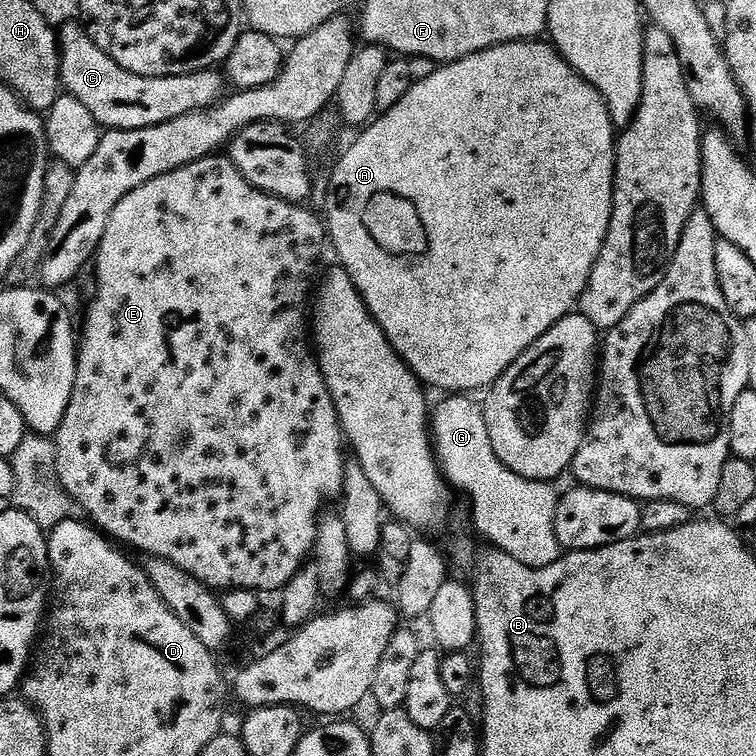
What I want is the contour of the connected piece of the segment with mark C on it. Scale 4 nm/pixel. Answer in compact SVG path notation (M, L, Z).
M71 22L61 27L58 39L60 41L60 82L63 91L67 95L78 98L90 110L90 114L94 114L101 129L142 130L150 126L158 126L162 122L170 122L174 118L182 118L184 114L213 108L222 99L222 93L220 93L222 76L221 73L219 76L219 71L207 68L201 72L181 76L139 76L130 70L122 70L122 66L118 66L118 62L114 62L110 54L103 52L79 23Z

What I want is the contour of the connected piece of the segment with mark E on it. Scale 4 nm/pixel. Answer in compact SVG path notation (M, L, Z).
M213 154L213 155L211 155L211 156L207 156L207 157L206 157L206 158L202 158L202 159L201 159L201 160L199 160L199 161L198 161L198 162L194 162L194 163L193 163L193 164L187 164L187 165L186 165L186 166L182 166L182 167L181 167L181 168L179 168L179 169L178 169L178 170L174 170L174 171L173 171L173 172L171 172L171 173L170 173L170 174L162 174L162 175L161 175L161 176L159 176L159 177L158 177L158 178L154 178L154 179L153 179L153 180L151 180L151 181L150 181L150 182L146 182L146 183L145 183L145 184L143 184L143 185L142 185L142 186L138 186L138 190L134 190L134 191L133 191L133 192L131 192L131 193L130 193L130 194L126 194L126 198L122 198L122 202L118 202L118 206L114 206L114 214L110 214L110 222L106 222L106 234L105 234L105 235L104 235L104 237L103 237L103 238L102 238L102 242L101 242L101 243L100 243L100 246L99 246L99 248L97 248L97 249L96 249L96 251L95 251L95 253L94 253L94 269L95 269L95 268L96 268L96 297L94 297L94 298L93 298L93 300L92 300L92 305L90 305L90 306L89 306L89 308L88 308L88 317L86 317L86 318L85 318L85 320L84 320L84 332L83 332L83 328L82 328L82 335L81 335L81 336L80 336L80 337L79 337L79 340L78 340L78 351L77 351L77 353L76 353L76 377L75 377L75 378L74 378L74 390L73 390L73 391L72 391L72 393L71 393L71 394L70 394L70 406L66 406L66 414L65 414L65 415L64 415L64 417L63 417L63 418L62 418L62 422L61 422L61 423L60 423L60 429L59 429L59 430L58 430L58 431L57 431L57 432L56 432L56 433L55 433L55 434L54 434L54 441L55 441L55 444L56 444L56 475L57 475L57 476L58 476L58 477L59 477L59 481L60 481L60 485L61 485L61 487L63 487L63 488L64 488L64 490L65 490L65 491L66 491L66 492L67 492L67 494L68 494L68 496L69 496L69 498L70 498L70 499L71 499L71 500L72 500L72 501L75 501L75 502L76 502L76 504L77 504L77 505L78 505L78 508L79 508L79 511L80 511L80 512L81 512L81 513L83 513L83 515L84 515L84 516L85 516L85 517L87 517L87 519L88 519L88 520L89 520L89 521L91 521L91 523L92 523L92 524L93 524L93 525L95 525L95 527L96 527L96 528L97 528L97 529L99 529L99 531L100 531L100 532L101 532L101 533L103 533L103 535L105 535L105 536L107 536L107 537L109 537L109 538L111 538L111 539L112 539L112 540L113 540L113 541L116 541L116 542L119 542L119 543L120 543L120 544L121 544L121 545L124 545L124 544L129 544L129 546L130 546L130 547L132 547L132 548L137 548L137 550L138 550L138 551L140 551L140 552L144 552L144 553L143 553L143 555L144 555L144 556L145 556L145 557L150 557L150 556L157 556L157 557L158 557L158 558L162 558L162 559L163 559L163 560L165 560L165 561L166 561L166 562L174 562L174 566L178 566L178 567L179 567L179 568L181 568L181 569L182 569L182 570L186 570L186 574L194 574L194 578L198 578L198 582L202 582L202 583L203 583L203 584L205 584L205 586L207 586L207 587L208 587L208 588L211 588L211 589L213 589L213 590L231 590L231 589L234 589L234 588L241 588L241 589L242 589L242 590L250 590L250 591L251 591L251 592L254 592L254 593L257 593L257 594L265 594L265 593L264 593L264 592L276 592L276 593L279 593L279 592L280 592L280 591L281 591L281 590L282 590L282 589L283 589L283 588L284 588L284 587L286 587L286 586L287 586L287 585L288 585L288 583L289 583L289 582L290 582L290 578L294 578L294 574L298 574L298 573L299 573L299 572L300 572L300 570L301 570L301 568L303 568L303 567L304 567L304 565L305 565L305 564L307 564L307 563L309 563L309 560L310 560L310 557L311 557L311 556L312 556L312 555L313 555L313 552L314 552L314 549L315 549L315 546L316 546L316 535L317 535L317 534L318 534L318 530L319 530L319 529L320 529L320 517L321 517L321 513L323 513L323 512L324 512L324 511L325 511L325 508L324 508L324 503L326 503L326 502L327 502L327 500L332 500L332 499L334 499L334 498L335 498L335 496L336 496L336 499L337 499L337 497L339 497L339 496L340 496L340 495L341 495L341 493L343 493L343 491L344 491L344 466L345 466L345 463L346 463L346 455L345 455L345 456L344 456L344 448L345 448L345 452L346 452L346 441L345 441L345 438L344 438L344 433L343 433L343 431L342 431L342 429L341 429L341 427L340 427L340 416L339 416L339 415L338 415L338 413L336 413L336 407L335 407L335 406L334 406L334 402L333 402L333 401L332 401L332 399L331 399L331 398L330 398L330 390L329 390L329 389L328 389L328 387L327 387L327 386L326 386L326 382L325 382L325 381L324 381L324 379L323 379L323 378L322 378L322 370L321 370L321 369L320 369L320 361L319 361L319 359L318 359L318 356L317 356L317 353L316 353L316 352L315 352L315 351L314 351L314 348L313 348L313 345L312 345L312 344L311 344L311 343L310 343L310 301L311 301L311 300L312 300L312 299L313 299L313 296L314 296L314 285L315 285L315 284L316 284L316 283L317 283L317 280L316 280L316 271L318 271L318 270L319 270L319 268L320 268L320 259L322 259L322 258L323 258L323 256L324 256L324 244L325 244L325 248L326 248L326 224L325 224L325 221L324 221L324 220L323 220L323 219L321 219L321 217L320 217L320 220L319 220L319 218L318 218L318 217L316 217L316 216L315 216L315 214L314 214L314 213L312 213L312 212L311 212L311 210L310 210L310 209L308 209L308 206L301 206L301 205L299 205L299 204L291 204L291 203L290 203L290 202L286 202L286 201L285 201L285 200L283 200L283 199L282 199L282 198L278 198L278 197L277 197L277 196L271 196L271 195L270 195L270 194L266 194L266 193L265 193L265 192L263 192L263 191L262 191L262 190L258 190L258 189L257 189L257 188L256 188L256 187L255 187L255 186L253 186L253 185L252 185L252 184L251 184L251 183L250 183L250 182L246 182L246 178L245 178L245 177L244 177L244 175L243 175L243 174L241 174L241 173L240 173L240 171L239 171L239 170L238 170L238 169L236 169L236 168L235 168L235 166L234 166L234 165L233 165L233 164L232 164L232 162L231 162L231 159L229 159L229 157L228 157L228 156L227 156L227 155L224 155L224 154Z

